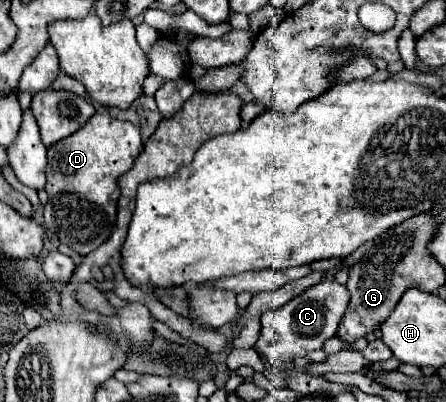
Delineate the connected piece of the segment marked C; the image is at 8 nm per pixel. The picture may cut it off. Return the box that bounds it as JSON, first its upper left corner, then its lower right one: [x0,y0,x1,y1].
[256,280,348,372]

